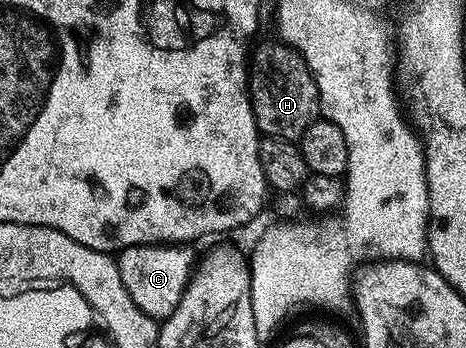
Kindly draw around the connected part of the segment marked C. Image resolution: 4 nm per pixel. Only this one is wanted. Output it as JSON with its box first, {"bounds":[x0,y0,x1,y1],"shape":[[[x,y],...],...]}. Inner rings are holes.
{"bounds":[115,244,194,322],"shape":[[[135,244],[129,248],[121,248],[115,257],[118,274],[122,274],[122,286],[126,286],[126,294],[130,294],[130,298],[134,298],[138,310],[145,312],[151,320],[163,322],[170,314],[174,314],[194,271],[194,259],[192,260],[190,249],[191,247],[188,246],[169,246],[166,244]]]}

